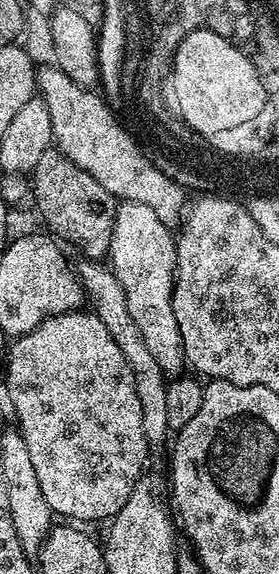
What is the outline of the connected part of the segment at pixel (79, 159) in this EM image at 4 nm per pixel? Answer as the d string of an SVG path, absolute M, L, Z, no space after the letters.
M54 64L38 67L37 94L46 101L49 108L49 124L54 145L74 166L89 172L89 176L93 176L93 180L97 180L97 184L101 184L101 188L105 188L105 192L109 192L112 198L145 204L145 208L153 208L153 212L157 212L157 220L161 220L166 226L178 227L189 202L184 187L169 177L166 169L157 166L147 157L126 125L115 119L114 112L94 94L95 92L94 89L73 84L73 80L69 80L69 76L65 76L65 72L61 72Z

